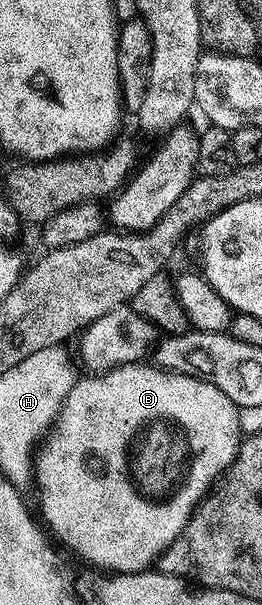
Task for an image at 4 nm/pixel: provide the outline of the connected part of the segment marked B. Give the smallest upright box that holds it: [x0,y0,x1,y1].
[37,362,241,573]

